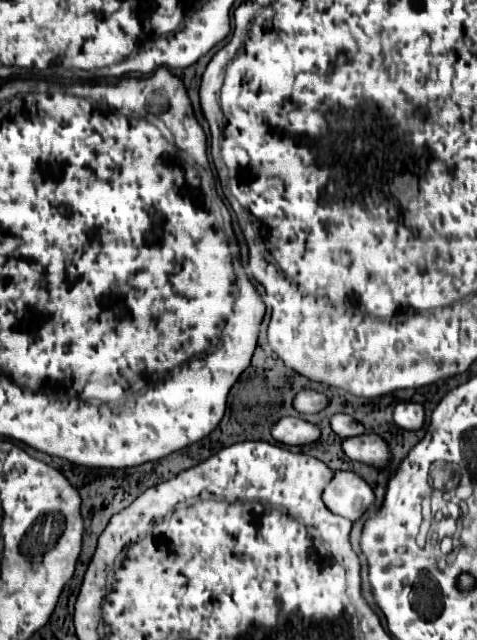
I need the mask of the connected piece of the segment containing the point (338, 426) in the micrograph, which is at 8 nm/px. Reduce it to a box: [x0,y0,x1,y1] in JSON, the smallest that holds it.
[331,414,365,440]

